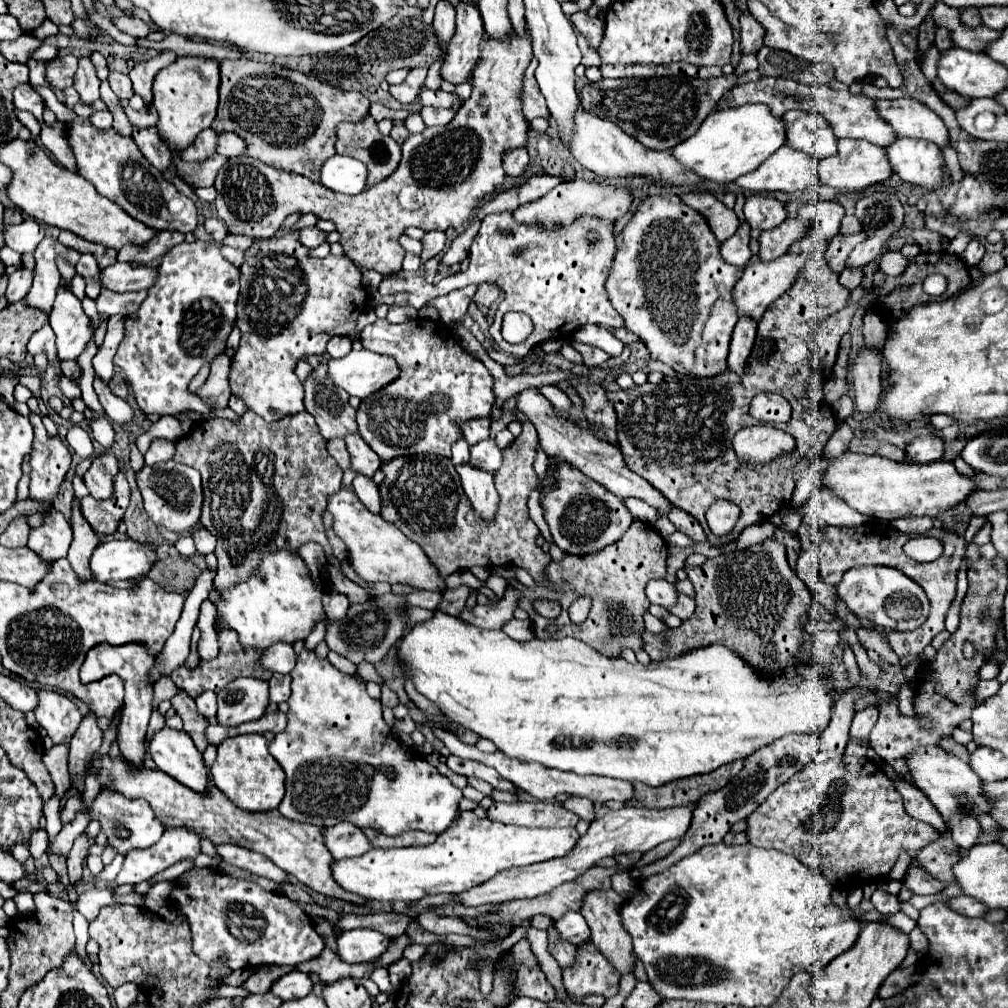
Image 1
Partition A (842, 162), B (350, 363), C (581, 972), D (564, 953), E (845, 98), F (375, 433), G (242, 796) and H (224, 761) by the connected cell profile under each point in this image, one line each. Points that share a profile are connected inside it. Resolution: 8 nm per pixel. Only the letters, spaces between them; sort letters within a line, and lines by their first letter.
A
B
C
D
E
F
G H

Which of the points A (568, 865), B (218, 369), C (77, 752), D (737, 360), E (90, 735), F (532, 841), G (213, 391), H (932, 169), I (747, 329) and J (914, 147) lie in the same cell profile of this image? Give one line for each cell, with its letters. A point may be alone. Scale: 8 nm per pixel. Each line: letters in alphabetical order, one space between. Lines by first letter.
A
B G
C E
D I
F
H J

